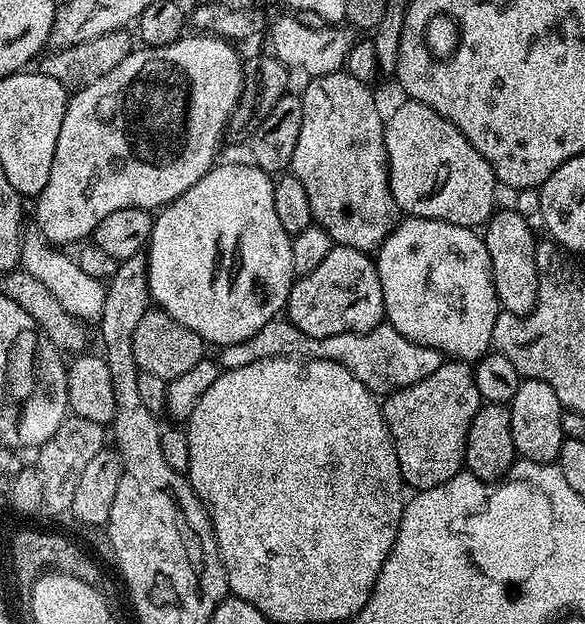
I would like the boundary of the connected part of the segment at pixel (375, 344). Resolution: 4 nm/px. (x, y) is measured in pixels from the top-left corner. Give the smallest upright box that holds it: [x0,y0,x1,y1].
[220,317,444,397]

